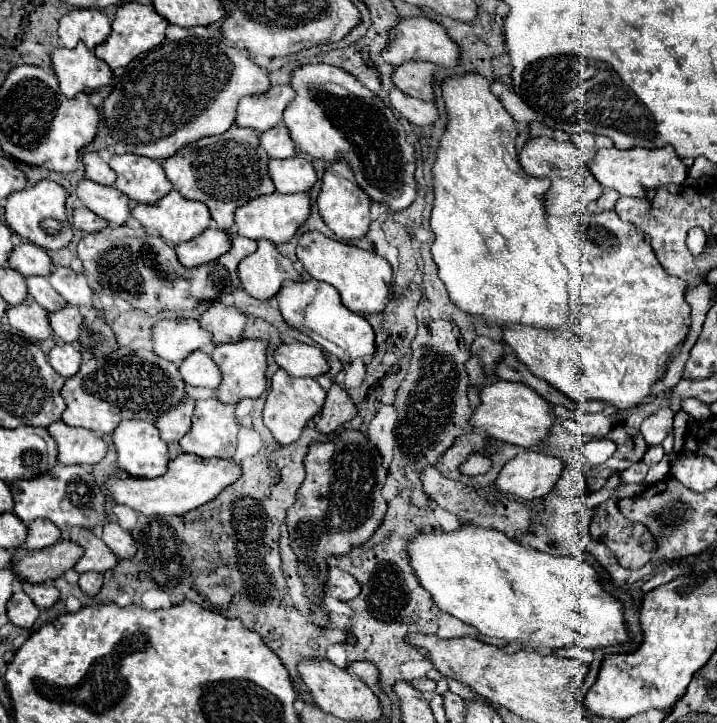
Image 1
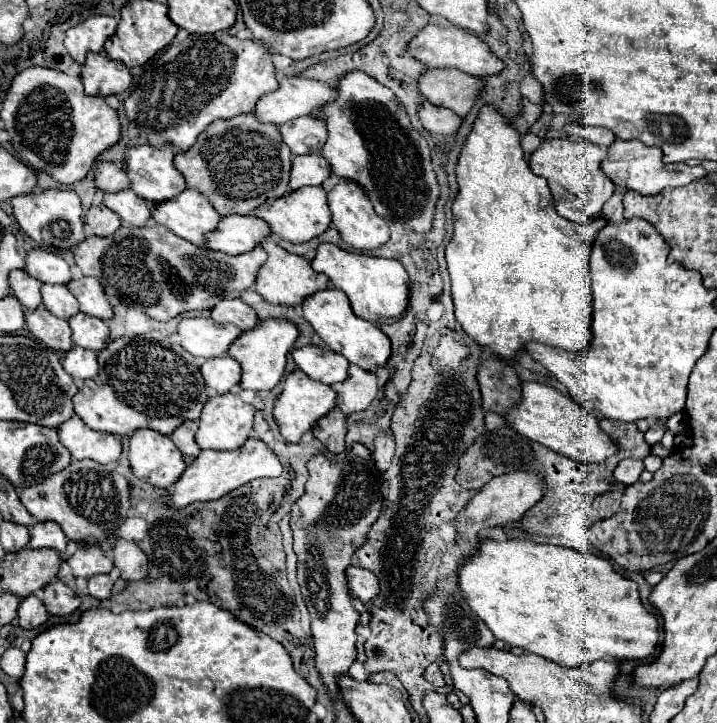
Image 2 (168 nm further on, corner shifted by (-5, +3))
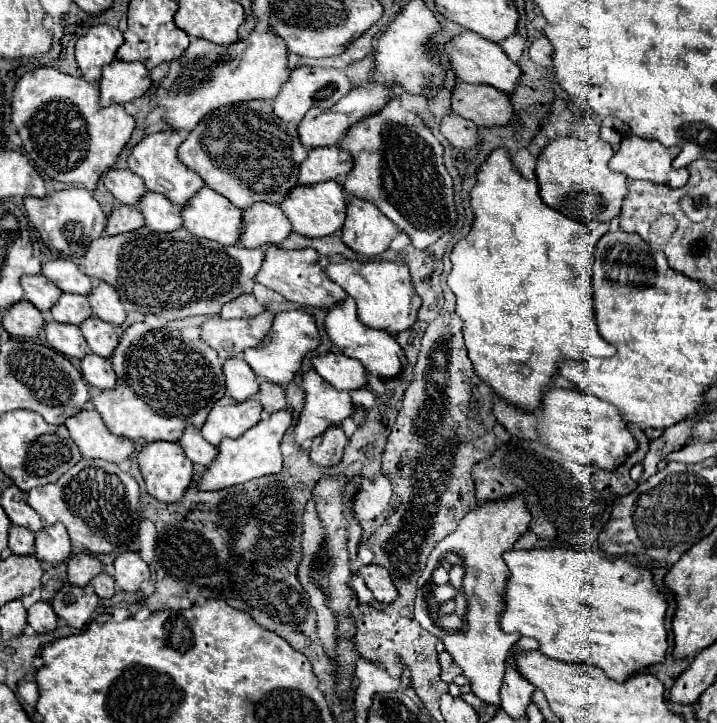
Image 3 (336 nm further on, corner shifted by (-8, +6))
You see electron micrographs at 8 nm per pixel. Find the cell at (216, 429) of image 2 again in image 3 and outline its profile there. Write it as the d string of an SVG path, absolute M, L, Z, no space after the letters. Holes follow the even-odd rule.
M224 396L208 412L202 436L214 446L218 446L224 438L238 438L260 422L260 412L262 404L256 398L236 402L230 396Z

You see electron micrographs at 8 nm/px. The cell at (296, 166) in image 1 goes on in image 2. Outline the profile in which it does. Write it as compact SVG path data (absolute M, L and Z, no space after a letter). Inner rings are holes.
M319 153L293 157L291 167L291 189L299 189L303 185L321 185L331 175L329 161Z

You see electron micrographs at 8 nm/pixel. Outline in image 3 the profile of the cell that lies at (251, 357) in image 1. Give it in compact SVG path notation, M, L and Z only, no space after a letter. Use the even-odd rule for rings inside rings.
M304 310L280 312L274 316L272 328L264 336L264 340L256 348L248 348L244 352L244 360L246 360L246 364L250 364L250 368L254 370L256 376L260 376L272 384L286 386L294 378L296 370L300 368L302 358L310 350L314 350L318 346L318 342L320 342L320 336L318 336L314 318L310 314L306 314Z

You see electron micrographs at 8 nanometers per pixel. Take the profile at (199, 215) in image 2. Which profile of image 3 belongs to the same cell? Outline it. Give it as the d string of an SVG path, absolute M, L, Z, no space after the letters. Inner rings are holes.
M206 186L182 210L182 228L220 244L236 244L240 226L242 210Z

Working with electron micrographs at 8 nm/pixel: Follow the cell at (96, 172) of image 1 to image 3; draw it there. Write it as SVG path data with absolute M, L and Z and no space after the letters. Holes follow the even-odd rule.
M110 168L104 178L102 178L104 186L108 192L112 192L112 196L116 200L120 200L122 204L136 204L136 200L146 192L144 182L130 170L120 170L120 168Z

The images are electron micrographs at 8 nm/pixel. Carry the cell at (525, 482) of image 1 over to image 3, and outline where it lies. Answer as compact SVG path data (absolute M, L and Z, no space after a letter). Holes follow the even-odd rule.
M518 492L514 496L502 498L502 500L488 500L484 504L478 504L476 508L470 508L466 516L458 522L458 528L440 540L436 548L432 550L428 564L420 576L420 588L416 596L416 606L414 606L414 616L416 620L434 636L438 636L446 652L452 656L452 662L462 668L462 674L470 680L472 692L484 700L486 704L500 706L500 690L502 690L502 678L506 674L506 658L510 648L520 640L520 634L506 634L500 630L500 612L504 608L502 600L502 588L508 578L508 568L506 562L502 560L502 554L514 546L514 542L528 532L530 526L530 512L524 502L524 492ZM446 554L458 554L464 562L464 594L468 600L468 614L466 614L466 624L458 632L446 632L442 630L436 622L432 622L432 616L428 610L424 610L424 586L432 582L432 572L440 566L440 562L446 558Z

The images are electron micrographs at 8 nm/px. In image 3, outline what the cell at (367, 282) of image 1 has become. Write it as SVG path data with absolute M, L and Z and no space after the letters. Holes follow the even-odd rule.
M350 258L342 260L330 260L326 266L328 276L346 290L348 296L356 300L358 318L370 326L380 328L390 334L398 334L406 328L410 328L416 320L420 298L414 292L412 280L410 280L410 268L406 264L378 260L378 262L358 262Z

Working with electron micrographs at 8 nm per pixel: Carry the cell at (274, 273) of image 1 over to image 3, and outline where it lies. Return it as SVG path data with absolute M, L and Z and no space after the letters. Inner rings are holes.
M268 246L266 248L266 260L264 260L256 280L260 284L264 284L266 288L284 296L288 302L294 302L294 304L304 306L304 308L308 308L308 306L330 308L336 302L346 298L346 292L338 284L328 280L326 270L320 266L320 256L312 248L284 250L284 248L278 248L278 246Z

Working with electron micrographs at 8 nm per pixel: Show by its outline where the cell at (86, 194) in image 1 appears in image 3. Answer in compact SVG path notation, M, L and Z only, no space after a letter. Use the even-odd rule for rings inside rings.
M146 192L136 206L146 220L146 226L156 232L172 232L182 226L182 208L156 192Z

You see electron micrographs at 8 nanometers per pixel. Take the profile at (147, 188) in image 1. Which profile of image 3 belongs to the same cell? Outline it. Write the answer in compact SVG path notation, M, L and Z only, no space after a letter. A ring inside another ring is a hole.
M166 130L166 132L156 132L156 134L148 134L144 136L130 152L128 156L128 170L132 170L134 174L138 174L146 188L152 192L160 192L164 194L170 202L184 206L186 200L190 200L202 186L202 178L192 172L190 168L186 168L178 158L176 158L176 150L182 144L182 136L174 130Z

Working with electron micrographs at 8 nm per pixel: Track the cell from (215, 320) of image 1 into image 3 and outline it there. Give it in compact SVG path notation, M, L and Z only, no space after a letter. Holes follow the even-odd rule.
M244 294L244 296L238 296L236 300L224 304L220 316L222 318L254 318L260 312L264 312L264 306L252 294Z

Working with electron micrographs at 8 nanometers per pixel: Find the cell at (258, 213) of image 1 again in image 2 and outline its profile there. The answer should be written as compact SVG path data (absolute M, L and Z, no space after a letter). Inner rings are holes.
M301 187L279 199L269 199L263 207L257 207L253 215L259 215L271 225L273 235L287 239L291 243L305 243L327 231L331 225L331 211L327 205L327 191L323 187Z

